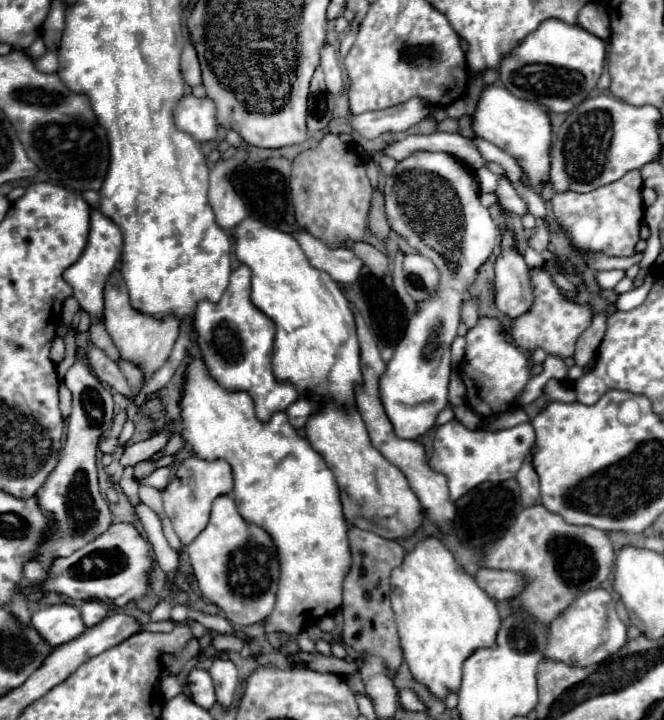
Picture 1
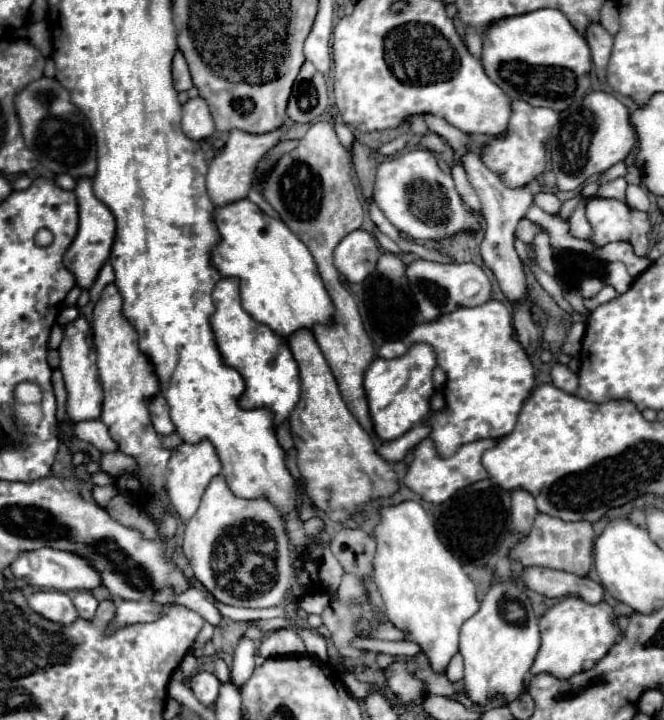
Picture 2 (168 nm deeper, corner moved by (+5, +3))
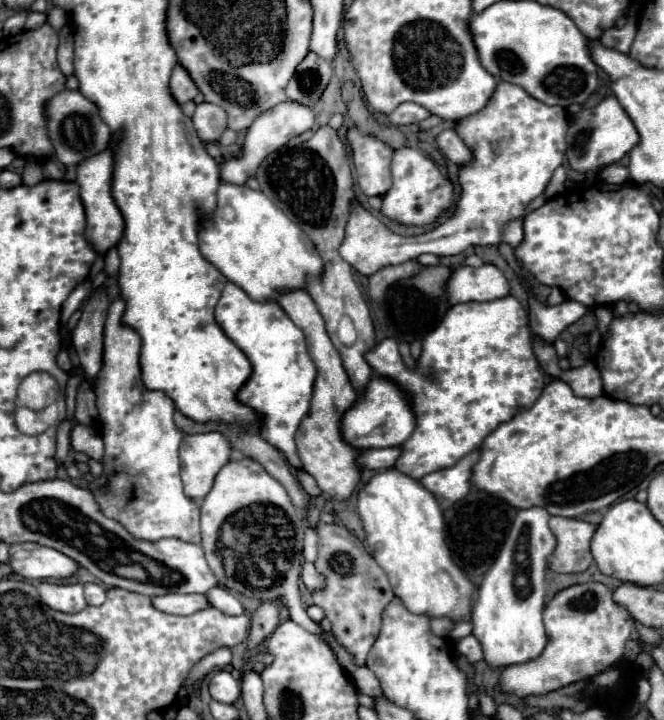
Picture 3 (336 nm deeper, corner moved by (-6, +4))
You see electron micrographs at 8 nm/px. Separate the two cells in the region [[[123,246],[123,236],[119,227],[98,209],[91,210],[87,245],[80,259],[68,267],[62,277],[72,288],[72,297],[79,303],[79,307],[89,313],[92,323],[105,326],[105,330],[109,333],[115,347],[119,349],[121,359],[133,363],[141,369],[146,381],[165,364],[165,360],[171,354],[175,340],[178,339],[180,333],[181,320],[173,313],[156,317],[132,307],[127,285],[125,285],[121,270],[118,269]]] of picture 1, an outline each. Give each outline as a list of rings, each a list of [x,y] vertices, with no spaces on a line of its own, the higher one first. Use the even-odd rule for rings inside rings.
[[[98,209],[91,210],[87,245],[80,259],[63,273],[63,280],[72,288],[72,297],[83,311],[89,313],[92,323],[104,322],[104,287],[107,278],[118,269],[123,250],[123,236],[119,227]]]
[[[120,269],[114,270],[107,278],[104,287],[103,313],[103,326],[115,347],[119,349],[121,359],[136,365],[143,372],[144,380],[148,380],[165,364],[165,360],[171,354],[180,333],[181,320],[173,313],[156,317],[133,308]]]

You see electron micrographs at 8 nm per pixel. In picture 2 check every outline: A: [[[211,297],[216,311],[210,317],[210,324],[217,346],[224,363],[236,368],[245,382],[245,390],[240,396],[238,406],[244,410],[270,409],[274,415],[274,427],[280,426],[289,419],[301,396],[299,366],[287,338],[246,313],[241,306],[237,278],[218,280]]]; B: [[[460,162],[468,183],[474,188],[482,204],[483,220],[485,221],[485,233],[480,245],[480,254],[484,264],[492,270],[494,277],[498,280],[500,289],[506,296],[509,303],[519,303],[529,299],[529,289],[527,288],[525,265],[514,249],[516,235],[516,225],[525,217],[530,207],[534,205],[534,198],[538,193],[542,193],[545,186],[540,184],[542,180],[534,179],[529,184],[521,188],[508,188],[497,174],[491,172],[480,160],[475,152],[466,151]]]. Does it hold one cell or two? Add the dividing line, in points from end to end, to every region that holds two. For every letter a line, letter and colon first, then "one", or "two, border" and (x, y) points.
A: one
B: one

